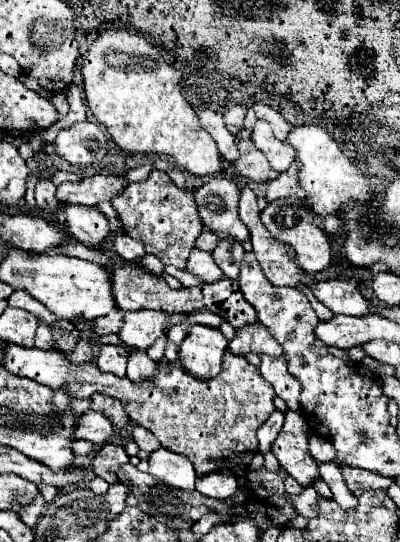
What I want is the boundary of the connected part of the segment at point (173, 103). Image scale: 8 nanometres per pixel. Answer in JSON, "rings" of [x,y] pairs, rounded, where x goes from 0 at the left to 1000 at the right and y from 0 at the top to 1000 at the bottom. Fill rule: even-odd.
{"rings":[[[313,55],[258,59],[228,81],[223,100],[208,111],[208,166],[218,192],[303,277],[418,284],[483,325],[538,325],[553,317],[553,284],[538,262],[518,258],[518,244],[498,232],[488,203],[478,203],[478,192],[453,170],[448,140],[448,129],[403,103],[398,85]]]}

